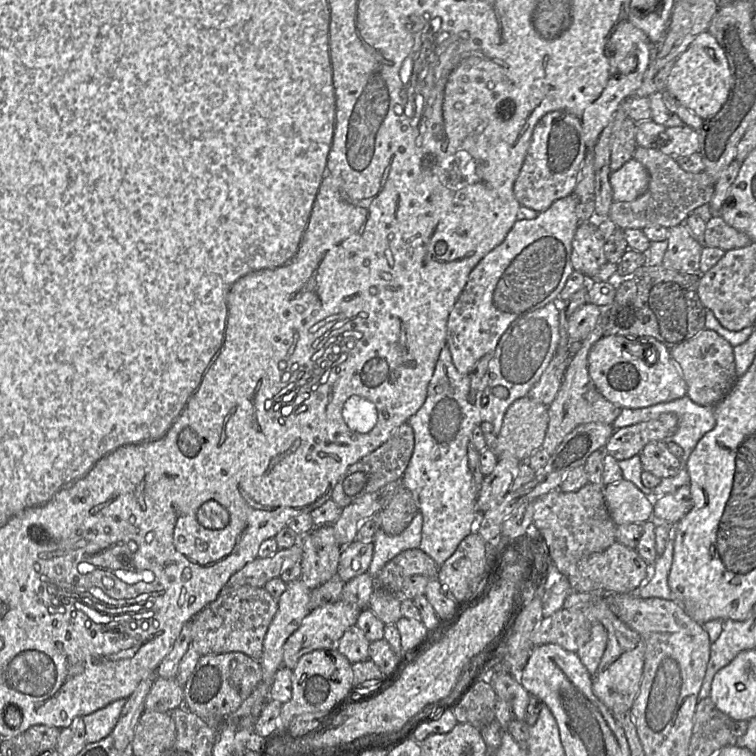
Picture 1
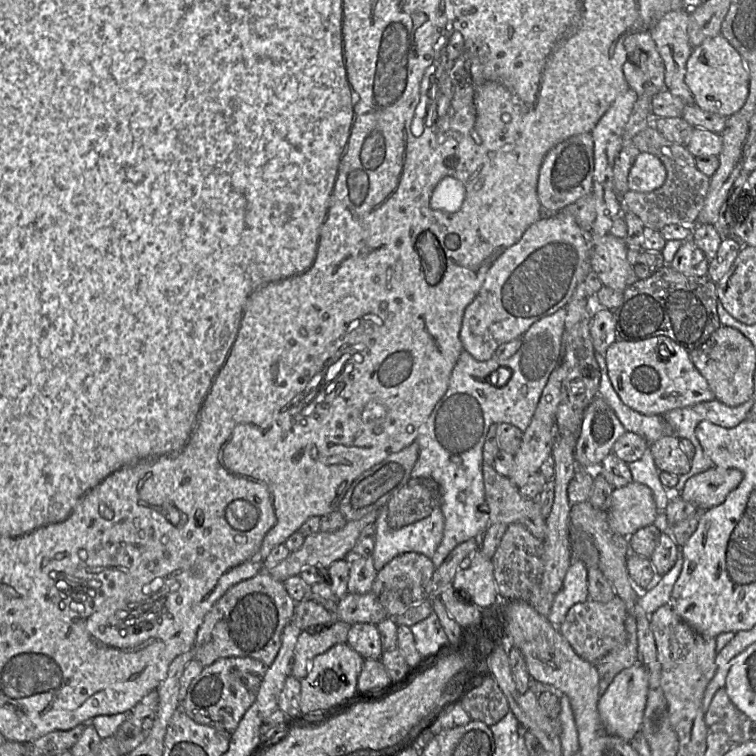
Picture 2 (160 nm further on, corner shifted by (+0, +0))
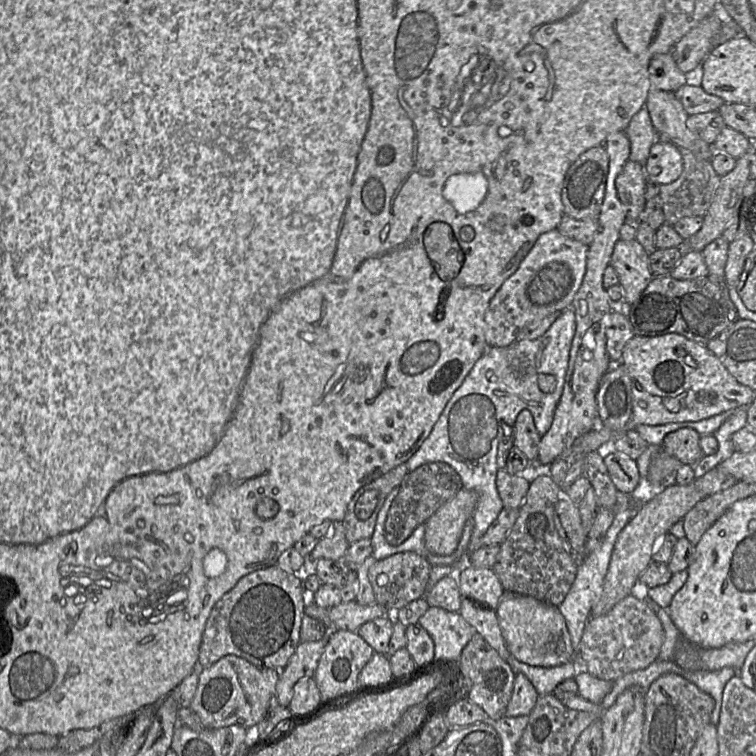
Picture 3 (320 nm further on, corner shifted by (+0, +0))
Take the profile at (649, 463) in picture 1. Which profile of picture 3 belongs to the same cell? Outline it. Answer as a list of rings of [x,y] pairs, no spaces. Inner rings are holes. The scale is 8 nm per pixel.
[[[679,428],[664,437],[661,448],[684,465],[696,465],[704,455],[700,438],[701,435],[692,428]]]

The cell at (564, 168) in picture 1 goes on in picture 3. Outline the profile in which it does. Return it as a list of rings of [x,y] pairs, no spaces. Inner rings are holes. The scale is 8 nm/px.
[[[604,146],[582,153],[567,170],[561,191],[564,213],[575,219],[598,218],[604,200],[609,171],[609,156]]]

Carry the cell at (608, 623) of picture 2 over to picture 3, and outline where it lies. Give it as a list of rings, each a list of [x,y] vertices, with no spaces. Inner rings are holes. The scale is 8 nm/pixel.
[[[629,595],[607,614],[588,619],[578,647],[578,666],[597,679],[615,681],[652,664],[659,657],[663,642],[664,631],[656,614],[644,601]]]

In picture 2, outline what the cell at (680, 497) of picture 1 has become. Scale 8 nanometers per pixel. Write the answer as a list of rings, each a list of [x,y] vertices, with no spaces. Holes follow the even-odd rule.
[[[711,467],[689,478],[679,496],[700,511],[719,505],[742,481],[743,473],[735,468]]]

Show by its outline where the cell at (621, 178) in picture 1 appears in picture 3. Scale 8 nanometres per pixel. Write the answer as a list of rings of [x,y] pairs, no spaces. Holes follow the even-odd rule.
[[[657,140],[643,169],[649,183],[666,185],[674,182],[683,171],[680,149],[672,142]]]

